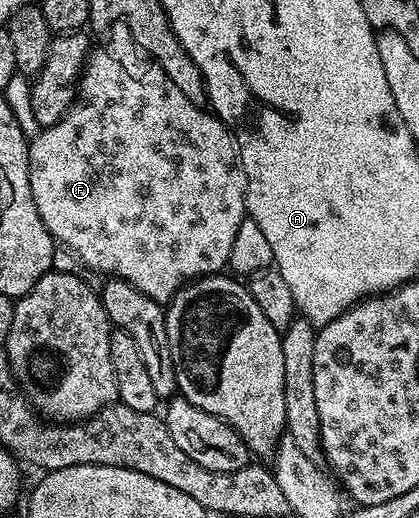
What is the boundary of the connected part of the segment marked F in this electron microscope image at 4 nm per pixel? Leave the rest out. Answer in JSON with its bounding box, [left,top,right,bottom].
[28,22,247,305]

